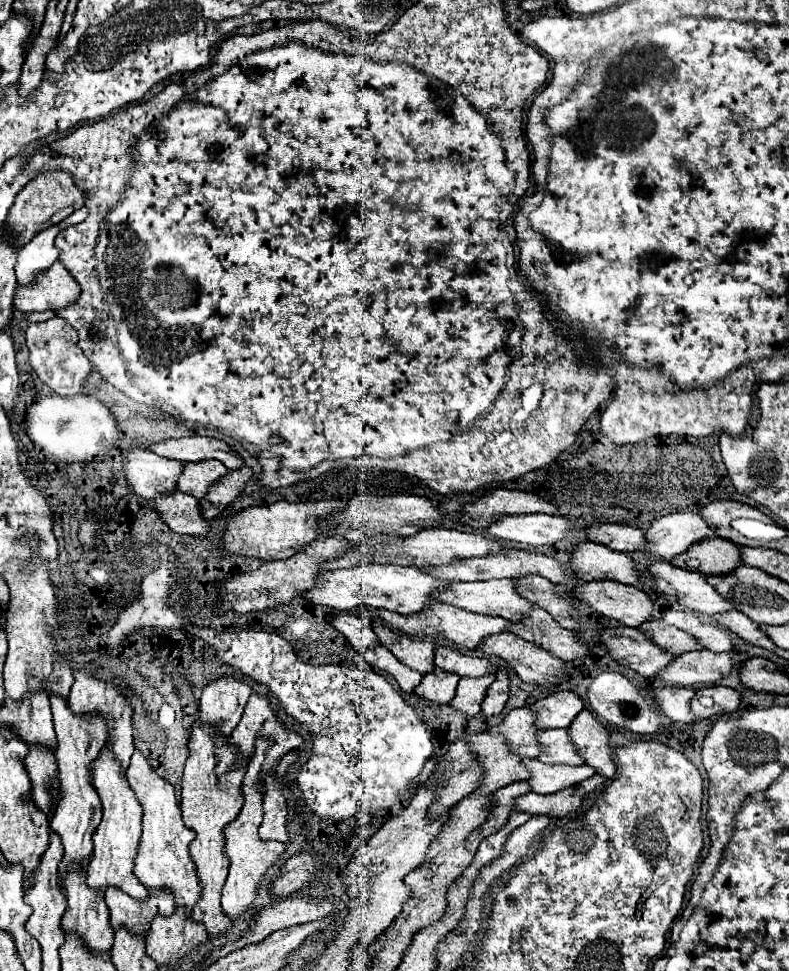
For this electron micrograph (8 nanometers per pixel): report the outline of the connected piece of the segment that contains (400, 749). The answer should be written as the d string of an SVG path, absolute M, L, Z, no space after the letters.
M193 625L189 631L211 645L221 663L265 685L283 711L309 733L309 757L299 767L295 783L311 813L345 821L357 813L387 811L431 757L433 743L423 721L383 675L337 663L305 663L285 637L269 631L229 633Z

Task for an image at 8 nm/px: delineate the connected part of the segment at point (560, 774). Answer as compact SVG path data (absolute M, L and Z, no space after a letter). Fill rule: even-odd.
M525 759L525 767L529 769L529 787L533 793L549 795L557 793L561 789L567 789L571 785L581 783L583 779L589 779L595 771L589 765L545 765L537 759Z

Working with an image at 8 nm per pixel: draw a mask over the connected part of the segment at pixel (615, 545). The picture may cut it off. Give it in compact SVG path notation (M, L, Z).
M593 523L585 529L585 537L593 543L601 543L615 551L637 551L645 543L645 533L629 525L613 523Z

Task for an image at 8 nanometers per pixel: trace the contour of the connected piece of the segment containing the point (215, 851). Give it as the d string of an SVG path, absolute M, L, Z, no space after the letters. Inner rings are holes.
M195 719L195 727L191 731L189 751L191 755L185 763L185 773L181 779L181 813L185 825L197 833L197 837L189 845L189 851L197 867L197 877L201 881L201 901L197 901L197 905L193 907L191 917L205 923L209 935L221 935L227 927L231 927L231 919L223 913L221 907L221 889L225 885L229 869L223 831L229 823L235 821L237 813L241 811L241 783L247 767L241 765L229 771L229 765L235 759L235 749L231 741L217 741L217 737L203 729L199 719Z

